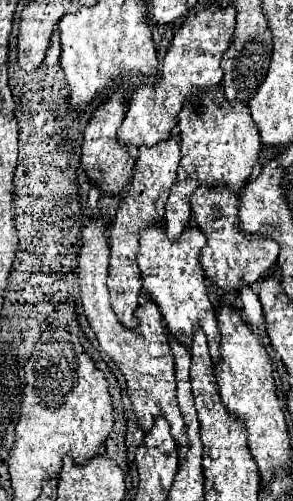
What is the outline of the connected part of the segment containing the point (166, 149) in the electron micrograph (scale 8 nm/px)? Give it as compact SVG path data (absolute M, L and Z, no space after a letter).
M172 136L164 142L158 142L152 148L142 146L140 156L136 160L136 174L126 190L126 196L122 198L122 204L116 212L114 224L110 226L110 268L108 268L108 290L112 294L112 310L116 312L118 320L130 328L136 330L138 320L134 316L136 308L140 306L140 270L136 264L136 252L138 252L138 238L142 228L160 224L164 218L164 206L168 200L168 194L172 190L172 184L176 180L176 170L180 164L180 138Z

